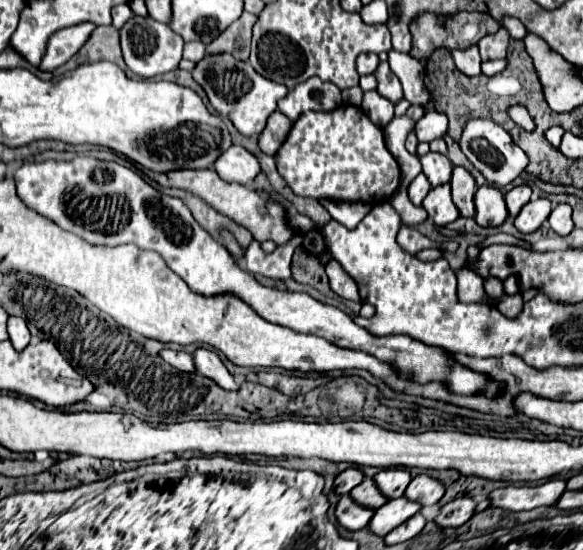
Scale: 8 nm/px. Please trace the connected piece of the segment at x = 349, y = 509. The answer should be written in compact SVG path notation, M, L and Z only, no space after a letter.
M342 495L338 505L336 505L336 519L342 527L350 529L350 531L358 531L364 529L372 517L372 509L360 507L356 501L352 501L350 495Z

